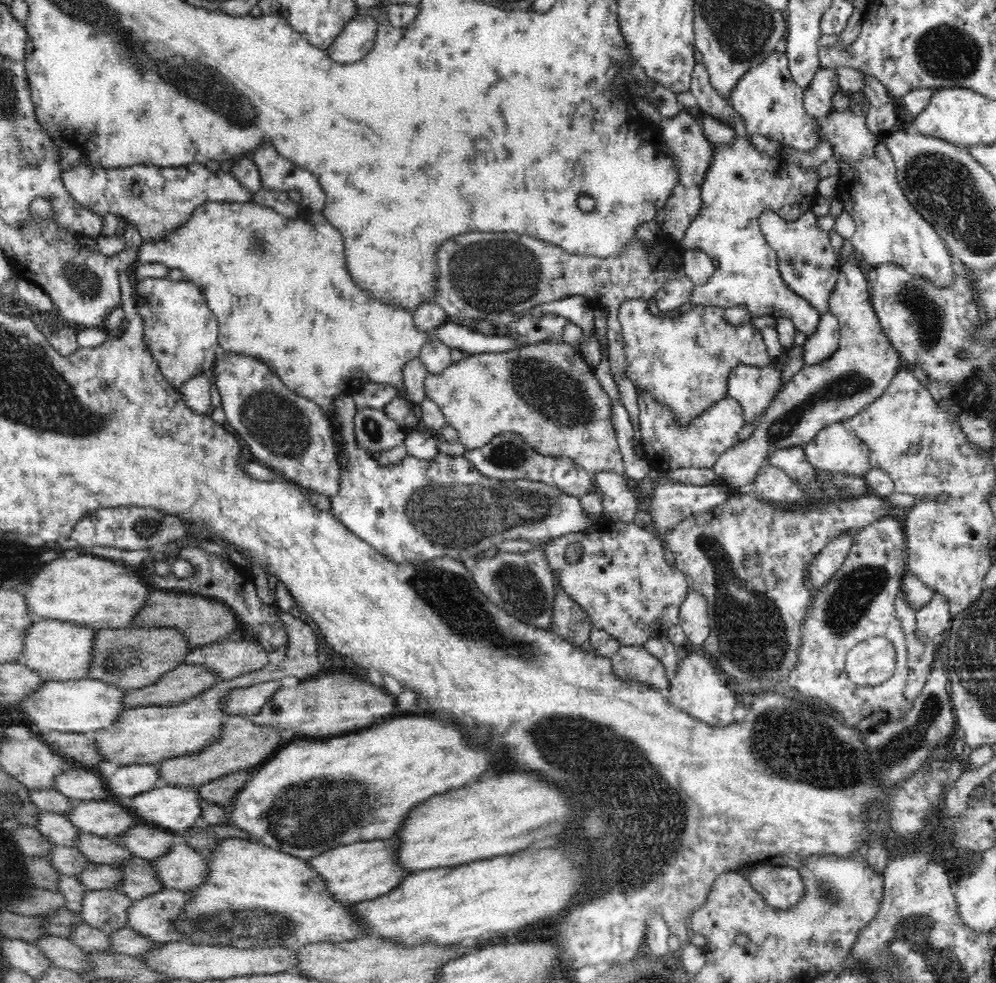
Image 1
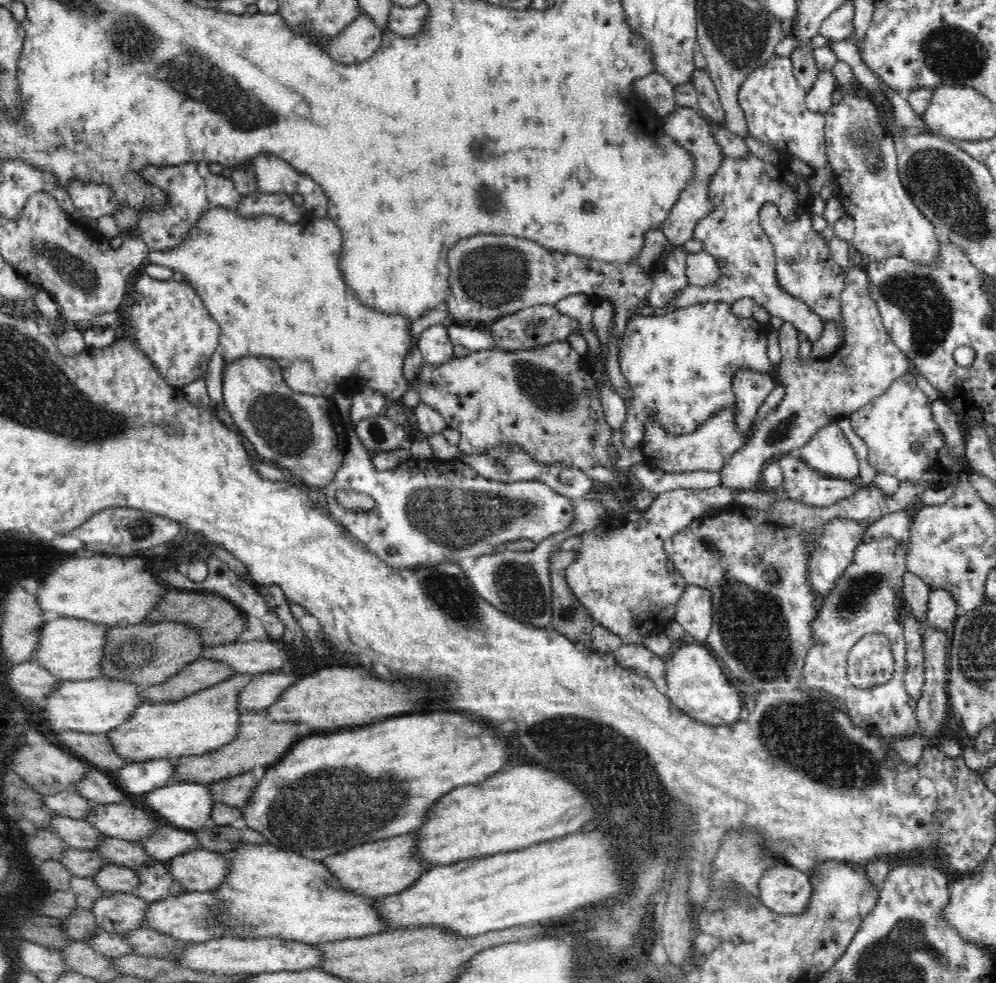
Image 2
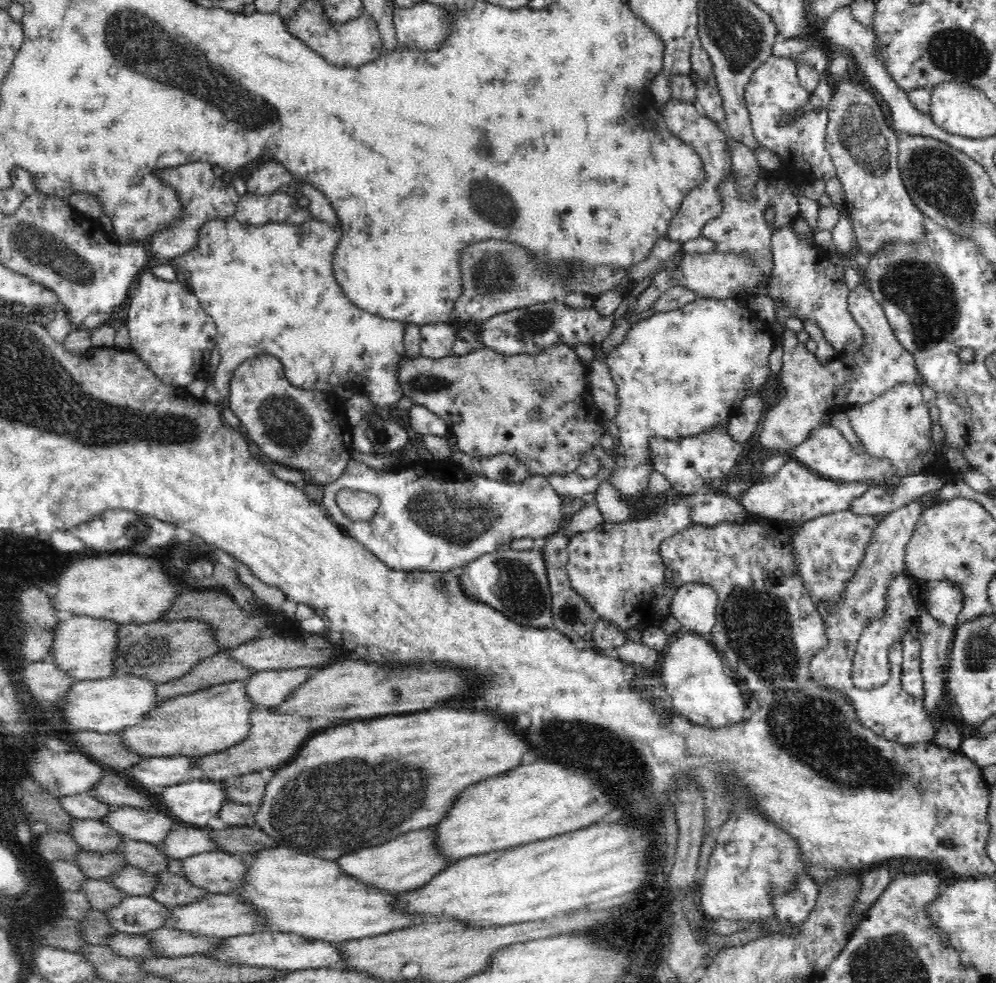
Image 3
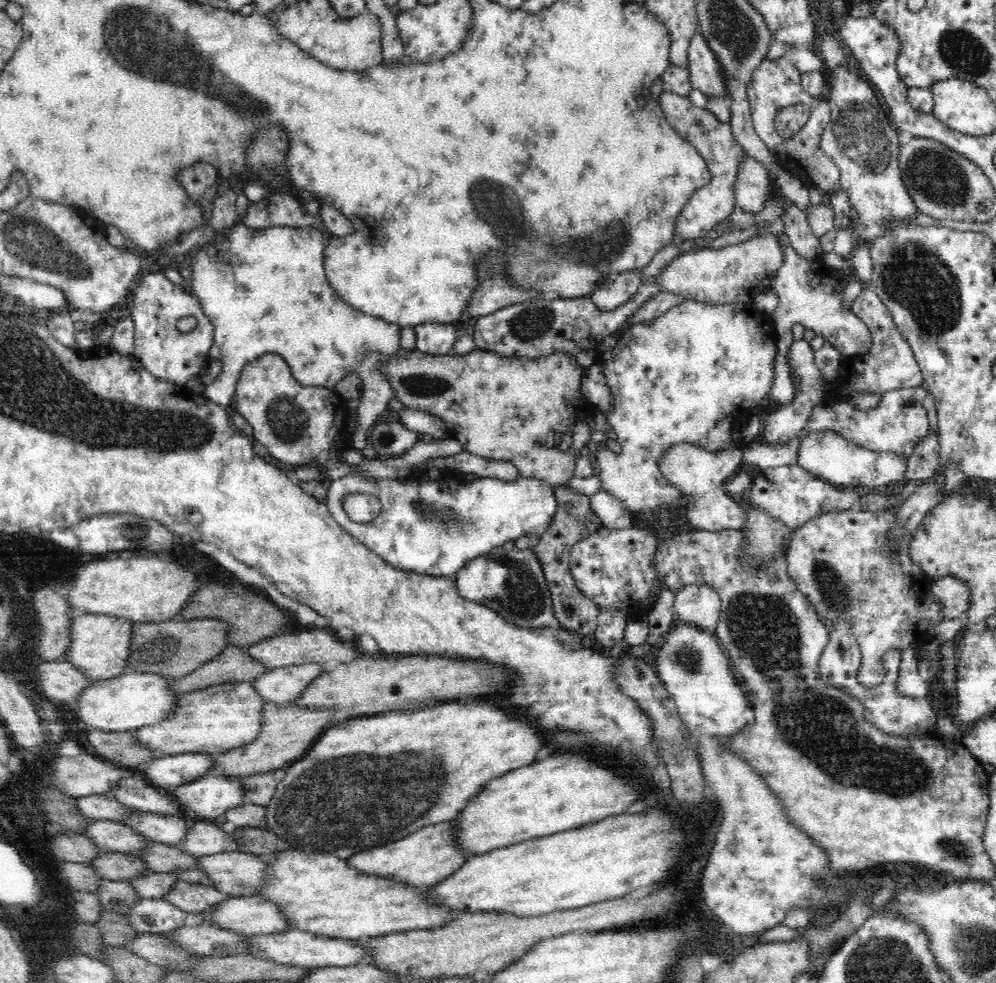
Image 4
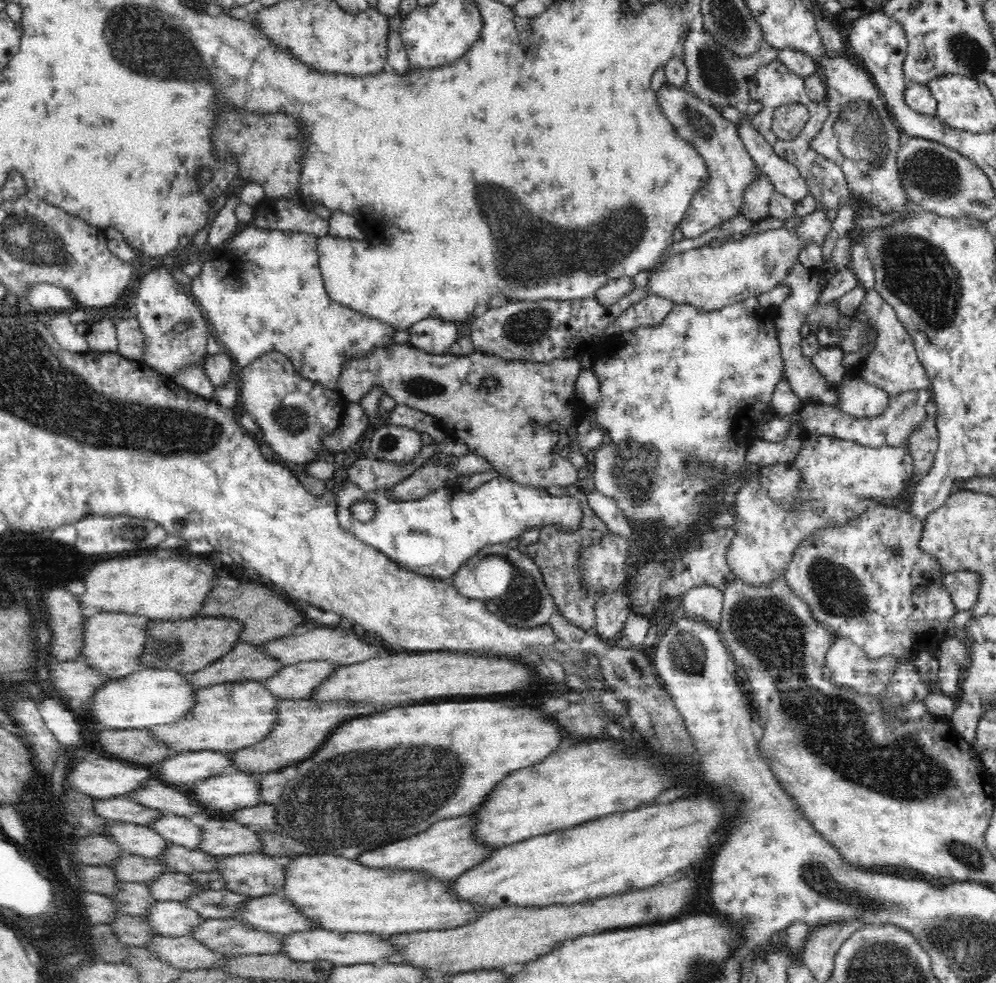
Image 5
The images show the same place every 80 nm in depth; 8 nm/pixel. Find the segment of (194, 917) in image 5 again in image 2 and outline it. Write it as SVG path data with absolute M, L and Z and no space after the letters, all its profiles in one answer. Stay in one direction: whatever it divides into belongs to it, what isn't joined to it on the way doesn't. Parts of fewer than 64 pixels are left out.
M111 891L93 902L91 912L96 915L97 926L100 929L124 934L143 927L149 904L150 902L142 900L136 894Z

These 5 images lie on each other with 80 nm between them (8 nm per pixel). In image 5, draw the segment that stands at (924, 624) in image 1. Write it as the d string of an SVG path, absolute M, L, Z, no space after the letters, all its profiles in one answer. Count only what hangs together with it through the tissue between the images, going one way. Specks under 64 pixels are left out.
M954 572L942 579L942 586L951 596L956 612L971 610L977 604L980 590L980 579L977 572Z

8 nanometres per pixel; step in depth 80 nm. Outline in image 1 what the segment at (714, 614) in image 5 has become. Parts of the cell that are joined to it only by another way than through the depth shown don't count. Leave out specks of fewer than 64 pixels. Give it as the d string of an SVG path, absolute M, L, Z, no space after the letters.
M689 590L686 600L680 606L678 625L695 651L701 651L702 644L710 634L707 604L706 597L695 590Z

